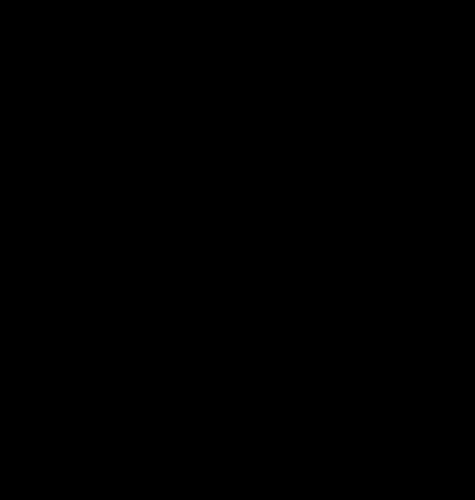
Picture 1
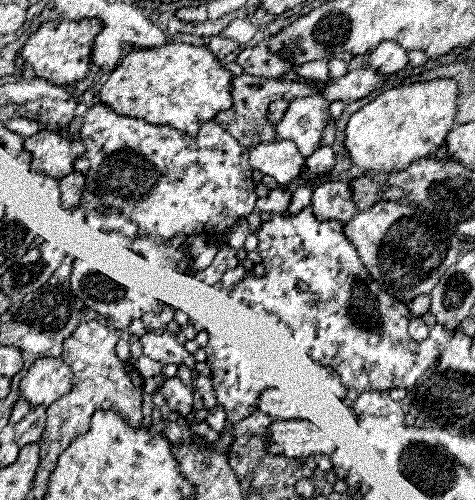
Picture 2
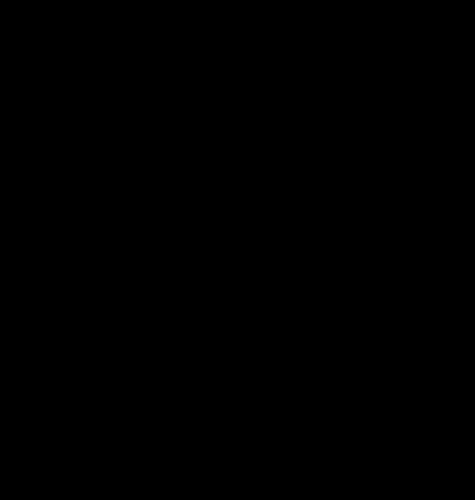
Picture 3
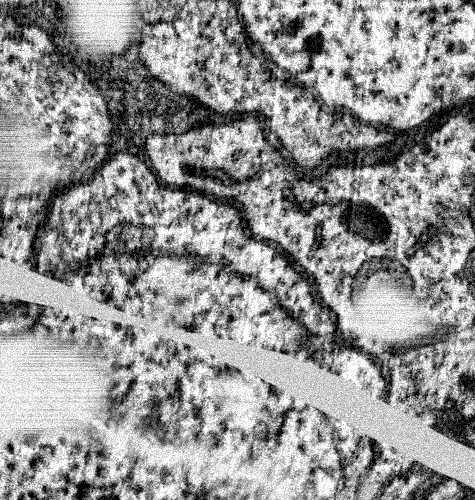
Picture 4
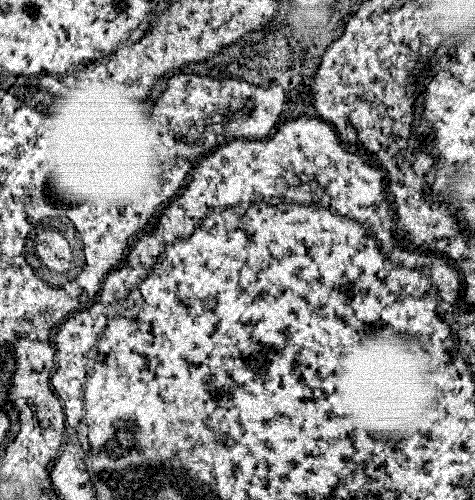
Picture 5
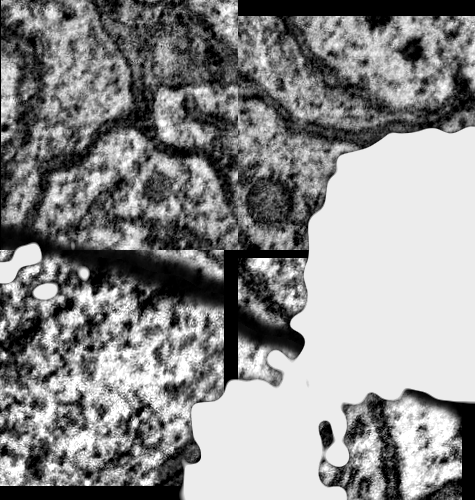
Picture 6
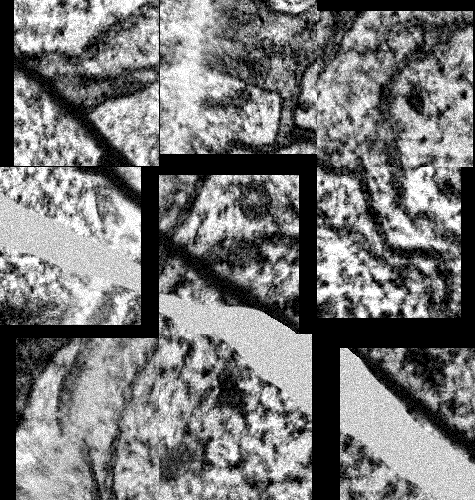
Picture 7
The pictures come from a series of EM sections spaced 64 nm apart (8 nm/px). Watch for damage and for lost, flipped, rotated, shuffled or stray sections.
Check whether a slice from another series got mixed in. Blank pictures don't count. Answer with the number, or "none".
2

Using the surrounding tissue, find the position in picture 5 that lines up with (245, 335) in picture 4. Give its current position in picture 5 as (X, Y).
(186, 285)

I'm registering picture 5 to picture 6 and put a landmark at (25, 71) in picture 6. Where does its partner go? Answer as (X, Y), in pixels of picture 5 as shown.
(409, 74)

